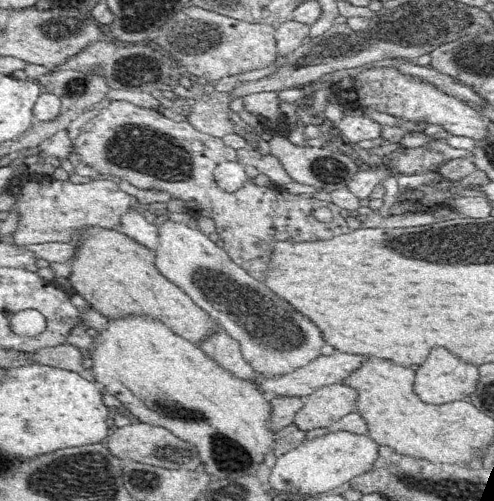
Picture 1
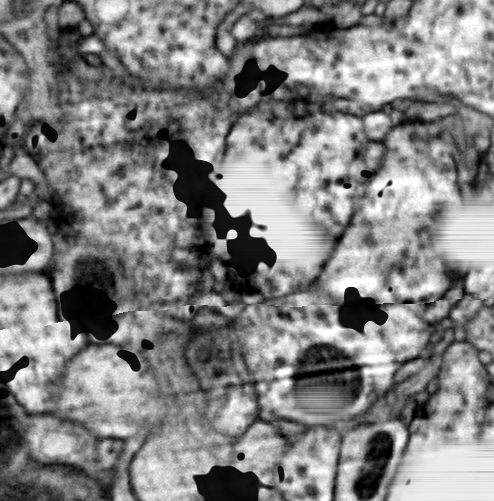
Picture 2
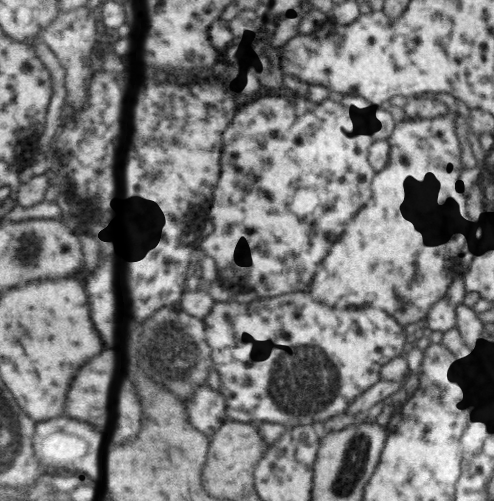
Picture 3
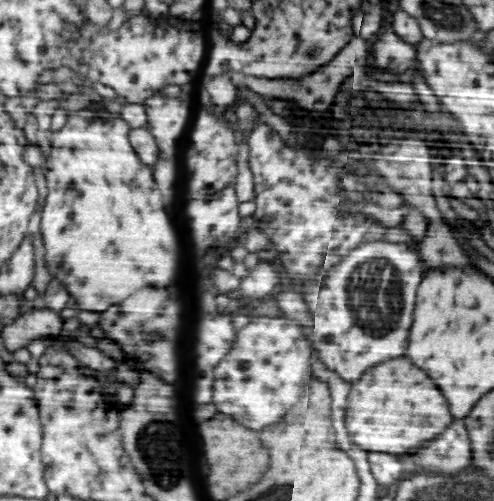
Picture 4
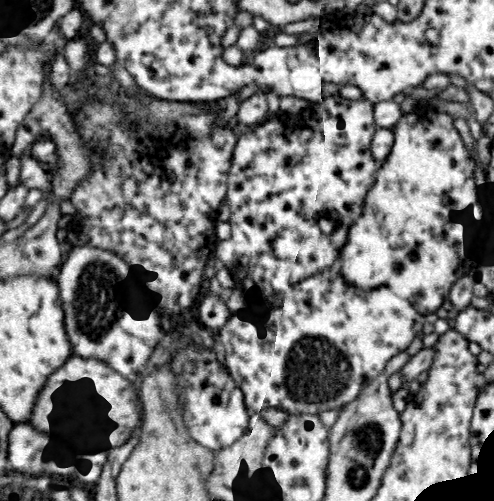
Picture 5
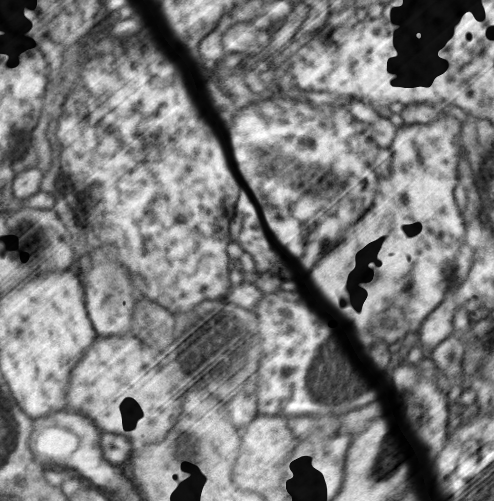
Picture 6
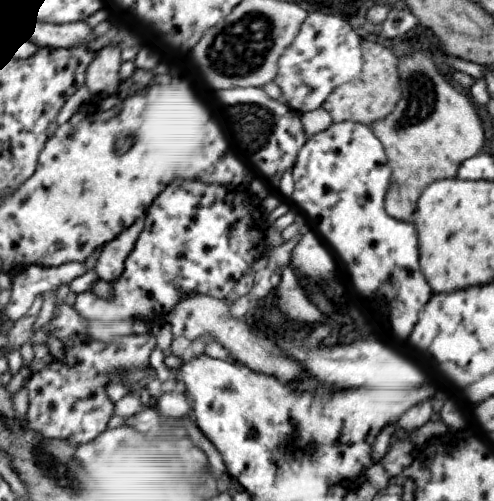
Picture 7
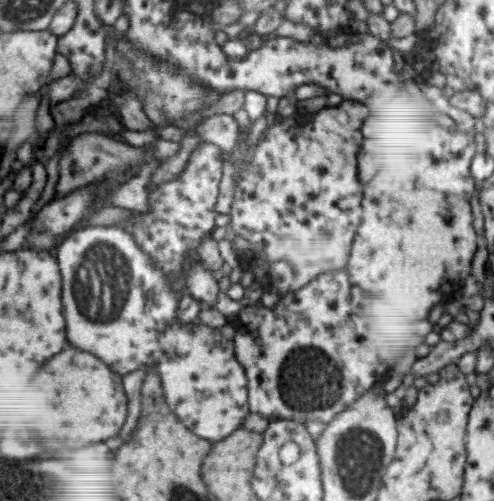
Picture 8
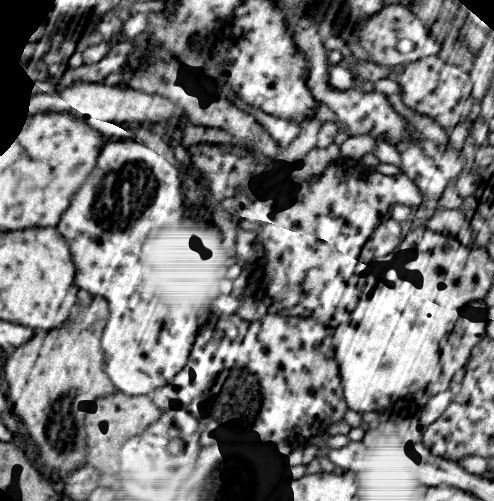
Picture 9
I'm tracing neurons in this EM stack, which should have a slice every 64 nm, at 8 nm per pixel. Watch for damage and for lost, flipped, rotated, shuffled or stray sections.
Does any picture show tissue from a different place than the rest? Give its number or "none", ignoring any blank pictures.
1

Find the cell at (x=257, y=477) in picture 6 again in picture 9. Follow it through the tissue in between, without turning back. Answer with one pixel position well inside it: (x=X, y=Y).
(x=118, y=418)

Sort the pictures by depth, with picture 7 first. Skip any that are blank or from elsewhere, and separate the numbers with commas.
7, 9, 8, 4, 5, 2, 3, 6

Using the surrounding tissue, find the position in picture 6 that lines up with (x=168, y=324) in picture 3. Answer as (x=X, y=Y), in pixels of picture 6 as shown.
(x=212, y=318)

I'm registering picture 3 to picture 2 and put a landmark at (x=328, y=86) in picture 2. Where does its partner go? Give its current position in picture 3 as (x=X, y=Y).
(x=327, y=84)

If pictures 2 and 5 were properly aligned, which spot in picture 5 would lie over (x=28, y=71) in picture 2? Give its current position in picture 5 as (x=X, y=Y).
(x=35, y=81)

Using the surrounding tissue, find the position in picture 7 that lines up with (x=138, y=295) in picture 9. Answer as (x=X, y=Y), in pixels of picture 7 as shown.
(x=352, y=217)

